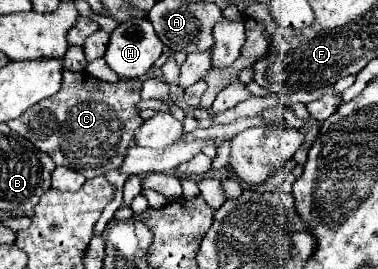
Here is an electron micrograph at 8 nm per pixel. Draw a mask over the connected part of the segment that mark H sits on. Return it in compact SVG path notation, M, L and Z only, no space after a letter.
M134 18L122 22L110 34L104 58L120 78L138 78L152 68L160 58L162 48L150 20Z

